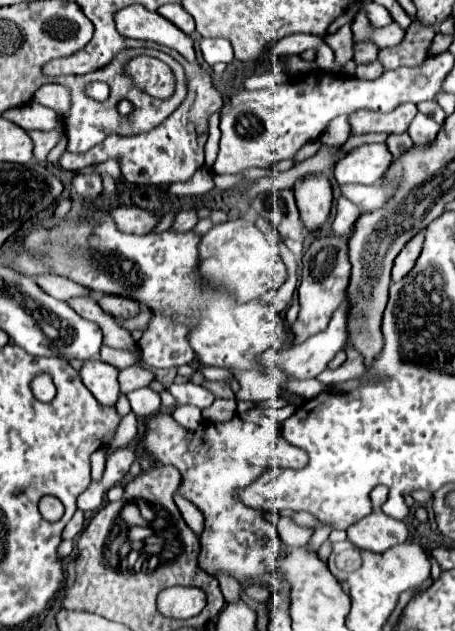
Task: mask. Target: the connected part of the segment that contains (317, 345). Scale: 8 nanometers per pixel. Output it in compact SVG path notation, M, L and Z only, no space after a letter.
M345 298L343 304L333 312L333 318L329 322L329 326L323 330L323 332L317 332L313 334L309 340L305 340L303 344L295 344L295 346L289 346L281 352L265 352L261 354L261 364L269 370L283 370L287 372L289 376L295 376L297 380L303 380L303 378L315 378L317 374L321 374L327 364L335 358L335 354L339 350L343 350L343 346L347 344L347 338L349 338L349 332L347 332L347 322L349 322L349 308L351 308L351 300Z

